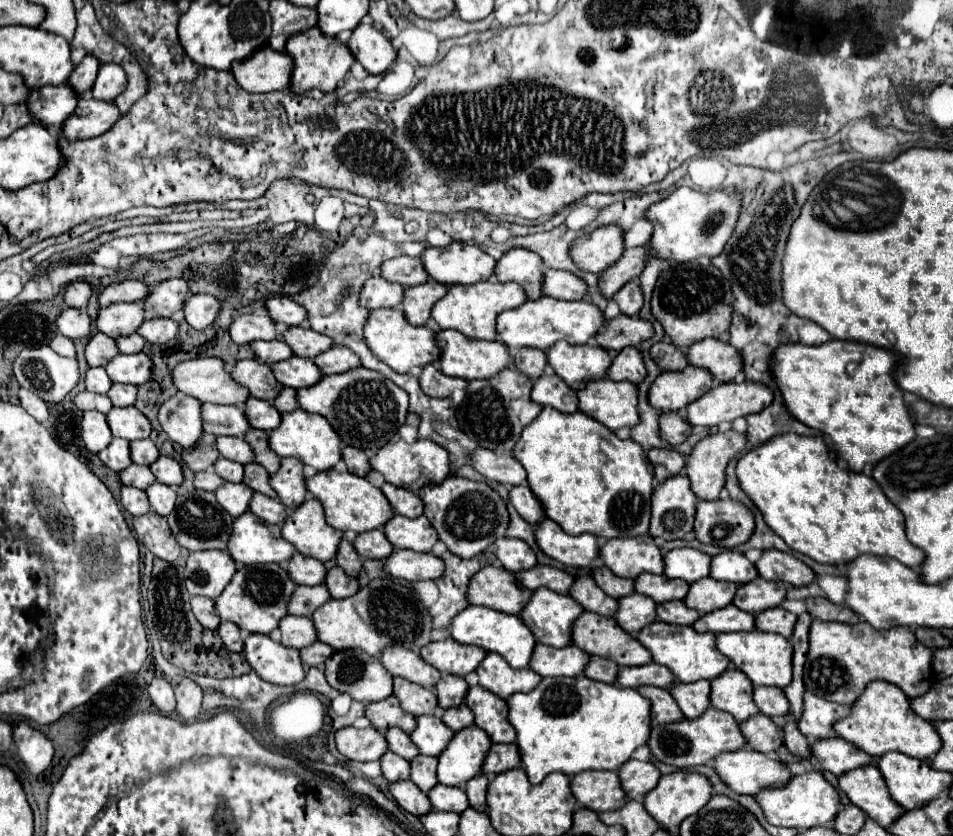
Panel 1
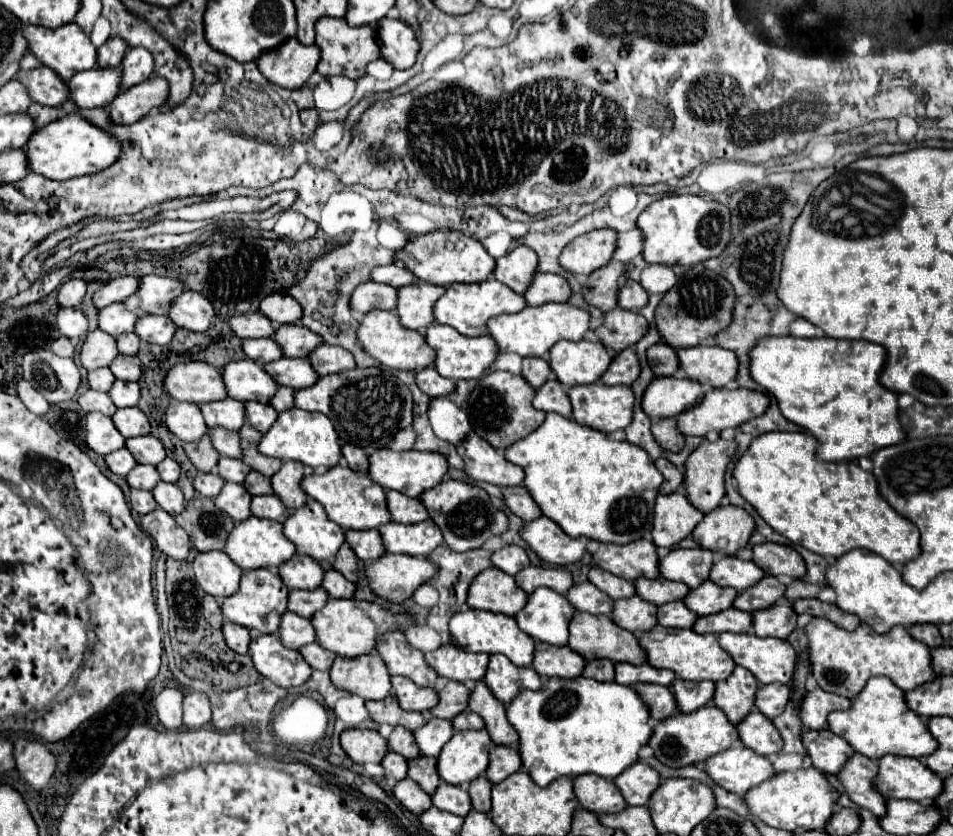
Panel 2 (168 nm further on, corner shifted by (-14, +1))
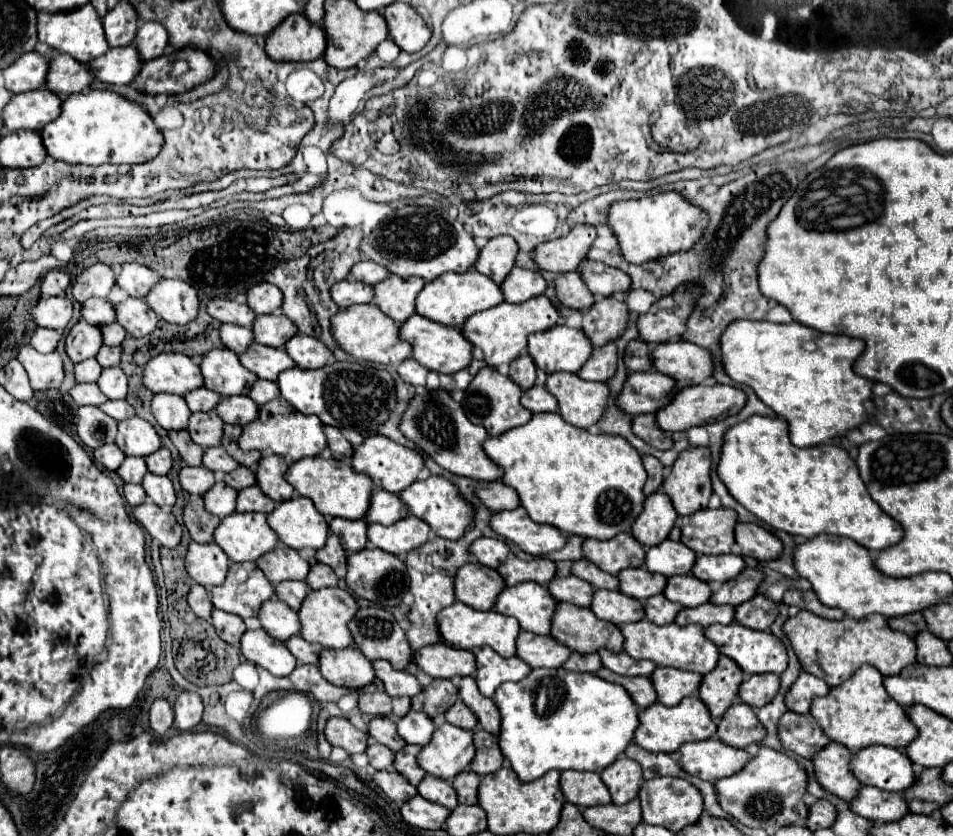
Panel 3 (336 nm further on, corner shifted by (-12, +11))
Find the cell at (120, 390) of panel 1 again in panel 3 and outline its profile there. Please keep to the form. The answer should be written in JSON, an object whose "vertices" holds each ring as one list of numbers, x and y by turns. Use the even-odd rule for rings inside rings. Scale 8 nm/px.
{"vertices":[[120,367,104,369,98,379,98,387,108,399,126,399,126,393,128,393,128,381]]}

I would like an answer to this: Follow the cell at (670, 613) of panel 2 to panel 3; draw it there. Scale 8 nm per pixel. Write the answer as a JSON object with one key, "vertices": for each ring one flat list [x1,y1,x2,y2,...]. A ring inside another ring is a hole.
{"vertices":[[656,595,652,599,646,599,644,601,644,607,646,607,646,619,648,621,654,621,658,625,668,625,676,619,678,611,682,609,682,605,678,603,672,603,668,599,664,599,662,595]]}

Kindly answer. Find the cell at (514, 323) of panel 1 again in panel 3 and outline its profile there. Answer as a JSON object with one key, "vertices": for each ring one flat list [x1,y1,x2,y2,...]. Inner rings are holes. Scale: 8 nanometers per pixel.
{"vertices":[[532,297,532,301,524,301,524,303,500,303,492,309,474,313,472,317,468,317,468,321,462,327,464,337,468,337,468,341,474,347,480,347,484,351,484,361,488,365,502,365,502,363,510,363,512,359,516,359,518,355,522,355,528,347,528,335,532,333,540,333,540,331,548,331,552,327,556,327,560,321,560,311,558,307,546,297]]}

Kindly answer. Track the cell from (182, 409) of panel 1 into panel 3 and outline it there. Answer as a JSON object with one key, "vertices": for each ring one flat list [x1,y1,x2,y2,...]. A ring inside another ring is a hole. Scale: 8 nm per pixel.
{"vertices":[[168,393,154,395,152,413,166,431,188,429,188,419,192,415,182,395,168,395]]}

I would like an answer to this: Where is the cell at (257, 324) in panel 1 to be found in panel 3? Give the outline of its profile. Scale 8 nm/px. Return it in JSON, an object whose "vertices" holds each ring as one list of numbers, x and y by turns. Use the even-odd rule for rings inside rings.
{"vertices":[[212,299,206,311,220,323,234,323,234,325,244,325,244,327,252,327,256,319,256,313,248,305,242,305,230,299]]}

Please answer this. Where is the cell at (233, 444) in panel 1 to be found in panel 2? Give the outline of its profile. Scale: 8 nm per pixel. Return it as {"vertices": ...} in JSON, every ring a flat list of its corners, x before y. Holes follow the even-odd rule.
{"vertices":[[212,427,212,429,208,429,208,437,210,437,210,441,212,441,212,447,214,447,220,455,232,457,232,459,242,457,238,433,226,431,224,427]]}

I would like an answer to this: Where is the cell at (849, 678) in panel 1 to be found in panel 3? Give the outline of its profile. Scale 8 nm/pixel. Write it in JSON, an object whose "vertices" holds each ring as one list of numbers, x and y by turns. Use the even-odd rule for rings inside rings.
{"vertices":[[800,611,784,623,784,631,792,641,792,649,802,663,802,669,824,679,830,687,848,681,864,663,880,669,884,677,898,675,904,667,916,663,914,639,902,631,894,631,886,617,868,617,868,621,844,617,840,621,828,621,814,613]]}

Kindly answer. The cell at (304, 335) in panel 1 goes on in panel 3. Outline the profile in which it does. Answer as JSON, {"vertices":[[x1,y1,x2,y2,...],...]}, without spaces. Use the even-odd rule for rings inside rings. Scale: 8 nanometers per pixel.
{"vertices":[[284,313,258,315,252,329,256,333,256,343,268,347,284,347,298,333,296,323,292,323]]}

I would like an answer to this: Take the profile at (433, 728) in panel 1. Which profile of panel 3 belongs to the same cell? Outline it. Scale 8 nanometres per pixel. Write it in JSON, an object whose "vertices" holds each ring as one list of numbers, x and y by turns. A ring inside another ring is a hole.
{"vertices":[[410,711,408,715,404,715,398,723,398,735,406,741,406,743,414,743,414,745,428,745,428,741,432,739,436,725,432,721,432,717,420,713,420,711]]}

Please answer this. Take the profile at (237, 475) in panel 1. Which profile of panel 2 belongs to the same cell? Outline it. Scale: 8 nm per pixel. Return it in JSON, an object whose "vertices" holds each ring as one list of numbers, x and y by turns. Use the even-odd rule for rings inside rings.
{"vertices":[[220,457,220,461,218,461,218,475,220,475,224,481,244,483,244,479,246,479,248,473,250,473,250,467,246,467,246,463,242,463,240,459]]}

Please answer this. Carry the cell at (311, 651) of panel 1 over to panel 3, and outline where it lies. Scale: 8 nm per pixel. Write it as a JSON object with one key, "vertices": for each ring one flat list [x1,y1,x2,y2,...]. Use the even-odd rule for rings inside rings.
{"vertices":[[300,635,290,637,286,641,286,647,290,649,290,653,300,661,300,663,318,663,320,661,320,653,322,653,322,645,314,645,304,641]]}

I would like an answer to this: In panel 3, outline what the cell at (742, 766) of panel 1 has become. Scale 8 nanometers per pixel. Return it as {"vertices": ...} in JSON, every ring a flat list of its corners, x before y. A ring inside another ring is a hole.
{"vertices":[[706,739,698,743,688,743,680,747,680,765,700,779,718,781,730,777,748,765,752,759,744,749,730,747,720,739]]}

